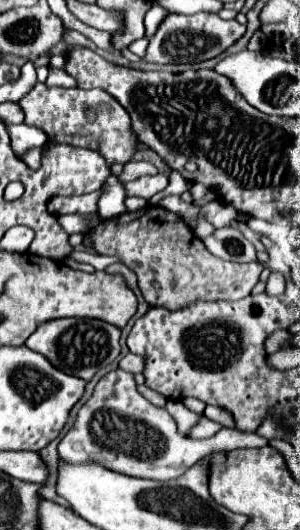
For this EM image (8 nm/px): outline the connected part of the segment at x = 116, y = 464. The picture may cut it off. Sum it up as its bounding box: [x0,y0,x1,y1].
[59,368,267,480]

